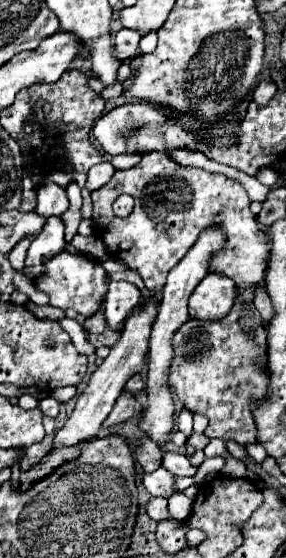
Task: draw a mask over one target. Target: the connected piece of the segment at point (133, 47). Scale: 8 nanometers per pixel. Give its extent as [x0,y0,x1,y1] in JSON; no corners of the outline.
[115,29,141,59]

